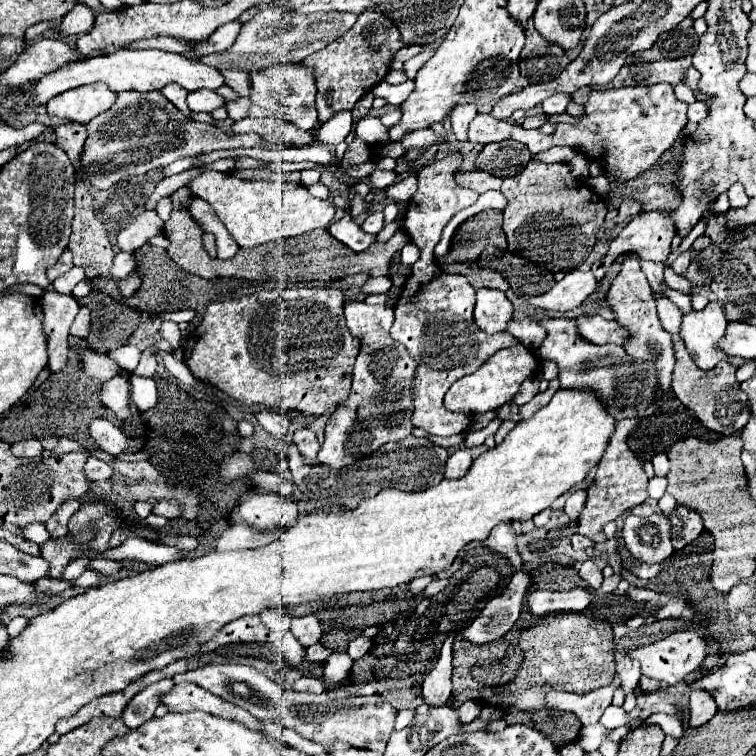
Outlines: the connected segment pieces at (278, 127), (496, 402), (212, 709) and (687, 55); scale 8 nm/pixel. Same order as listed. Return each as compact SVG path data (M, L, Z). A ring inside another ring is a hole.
M278 117L242 119L232 125L232 133L260 133L270 145L306 145L312 141L310 131L302 131L292 123Z
M516 343L508 349L498 351L492 357L488 357L488 361L484 361L480 365L480 369L476 369L474 373L458 379L448 389L448 393L444 397L444 407L450 411L456 411L456 413L464 411L464 413L472 413L472 415L480 415L480 413L486 413L490 409L498 409L504 403L514 399L514 395L520 391L520 385L526 379L532 379L538 375L540 375L540 361L538 361L536 353L530 347Z
M186 683L186 685L174 685L174 689L164 695L160 699L164 705L168 705L170 711L176 713L188 713L188 711L204 711L208 715L216 715L222 719L230 719L230 721L238 721L242 725L246 725L252 731L260 731L262 733L262 723L260 719L252 717L248 711L222 701L220 697L208 693L206 689L194 685L194 683Z
M686 17L678 27L662 33L652 49L634 53L632 57L628 57L628 61L624 63L624 67L620 69L616 79L608 85L608 89L630 87L630 85L654 85L654 83L662 83L662 81L666 81L670 85L682 83L682 75L690 67L690 59L698 49L698 35L694 33L692 23L694 21L690 17Z

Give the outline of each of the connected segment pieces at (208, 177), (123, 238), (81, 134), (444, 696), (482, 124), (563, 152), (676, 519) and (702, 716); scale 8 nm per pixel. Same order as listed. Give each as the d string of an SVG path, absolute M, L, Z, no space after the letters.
M204 171L204 175L190 181L190 189L194 197L206 199L212 205L240 247L258 247L270 241L302 235L318 227L328 227L336 211L330 201L310 195L308 189L300 183L242 181L230 173Z
M154 209L142 211L126 229L122 229L118 233L118 247L122 251L140 249L152 237L162 233L162 229L164 229L164 221L158 217L158 213Z
M66 123L54 129L56 131L56 145L64 149L64 153L70 157L74 169L80 167L80 151L84 151L86 141L86 127L80 123Z
M452 635L444 641L438 665L434 667L434 671L430 671L426 675L426 679L422 683L422 699L430 707L444 705L452 697L452 683L450 683L450 675L452 675L452 641L454 641Z
M478 115L468 129L468 141L472 143L490 143L490 141L502 141L510 139L512 131L506 121L496 121L490 115Z
M552 147L548 151L533 155L536 161L542 161L542 163L566 163L572 157L576 157L576 151L574 149L568 149L568 147Z
M678 505L676 511L668 515L668 519L672 521L672 545L676 549L682 549L684 545L692 543L704 531L700 515L696 515L686 507Z
M694 689L690 693L690 725L700 727L708 723L716 715L716 701L712 701L710 693L704 693L702 689Z

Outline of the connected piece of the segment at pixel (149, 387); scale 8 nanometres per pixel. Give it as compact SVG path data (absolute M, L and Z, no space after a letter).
M130 373L128 381L130 381L130 385L132 385L132 403L134 403L140 411L152 409L152 407L156 405L156 401L158 401L156 381L150 379L150 377L134 375L134 373Z

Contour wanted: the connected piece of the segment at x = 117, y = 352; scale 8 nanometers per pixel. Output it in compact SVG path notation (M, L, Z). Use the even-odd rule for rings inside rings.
M130 344L110 349L106 355L112 357L118 363L118 367L124 371L134 371L138 365L138 359L140 359L140 351Z

